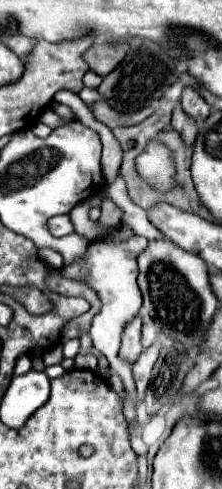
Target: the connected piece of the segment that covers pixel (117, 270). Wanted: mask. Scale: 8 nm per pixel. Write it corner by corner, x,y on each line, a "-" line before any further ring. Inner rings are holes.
134,235
132,239
118,243
118,245
108,243
108,241
94,241
88,245
86,255
82,255
82,259
78,259
78,263
70,263
60,269
60,273
66,279
86,283
88,287
92,287
98,293
102,307
100,307
98,315
92,319
90,337
92,337
94,347
106,355
108,363
110,363
110,371
118,373
120,377
132,375
130,363
126,363
124,359
118,359
118,347
120,347
120,337
122,337
124,325
138,315
138,309
142,305
142,295
140,295
140,289
136,283
136,277
138,277
136,257
146,245
148,245
148,241
138,235

